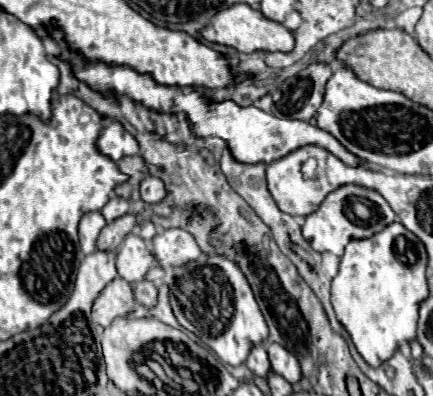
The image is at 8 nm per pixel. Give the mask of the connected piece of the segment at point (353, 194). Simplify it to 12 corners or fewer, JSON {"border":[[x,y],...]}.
{"border":[[342,185],[302,225],[318,253],[344,255],[396,221],[368,187]]}

